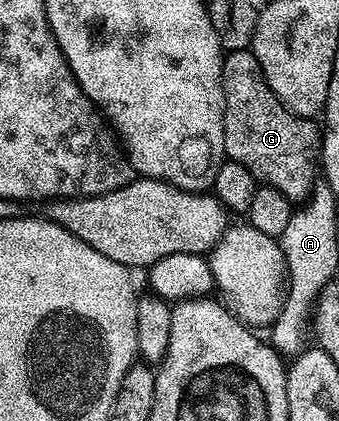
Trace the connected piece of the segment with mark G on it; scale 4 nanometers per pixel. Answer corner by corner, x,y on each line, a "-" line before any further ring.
250,48
232,49
224,56
223,152
249,170
259,185
281,191
293,203
306,198
321,157
321,129
315,124
290,113
273,95

